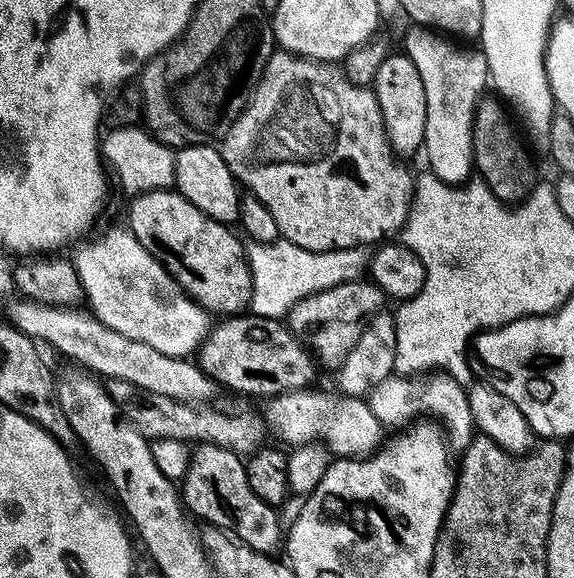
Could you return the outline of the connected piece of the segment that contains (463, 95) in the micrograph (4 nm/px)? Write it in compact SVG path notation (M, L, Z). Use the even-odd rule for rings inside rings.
M408 26L404 32L403 51L417 69L425 88L426 99L426 135L424 137L423 153L427 155L428 170L437 175L447 185L464 184L474 170L472 159L472 120L475 109L482 100L484 87L488 86L488 61L480 48L461 49L456 42L446 36L429 29L427 26Z

